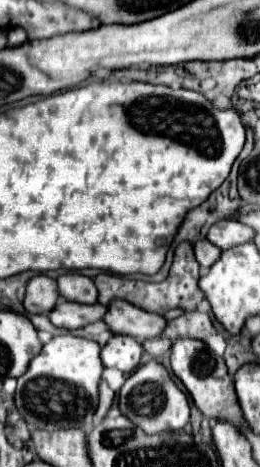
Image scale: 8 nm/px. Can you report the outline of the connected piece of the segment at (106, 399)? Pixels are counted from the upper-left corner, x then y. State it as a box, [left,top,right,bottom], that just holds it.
[95,380,115,422]

